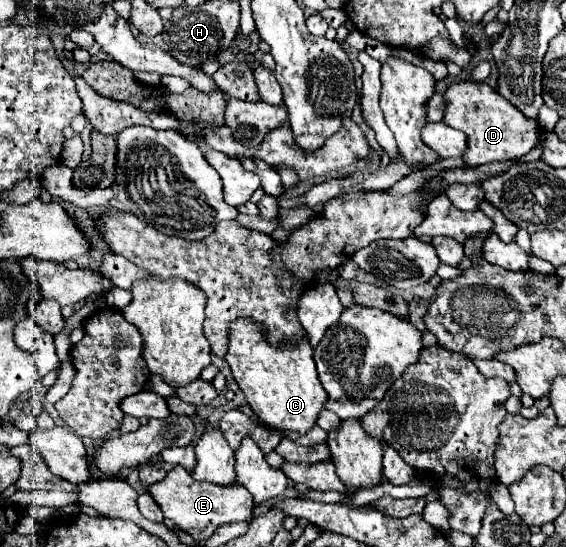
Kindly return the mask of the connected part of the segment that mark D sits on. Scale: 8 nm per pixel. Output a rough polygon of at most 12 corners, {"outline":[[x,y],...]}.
{"outline":[[454,81],[444,123],[468,137],[472,167],[520,159],[538,141],[494,87]]}

